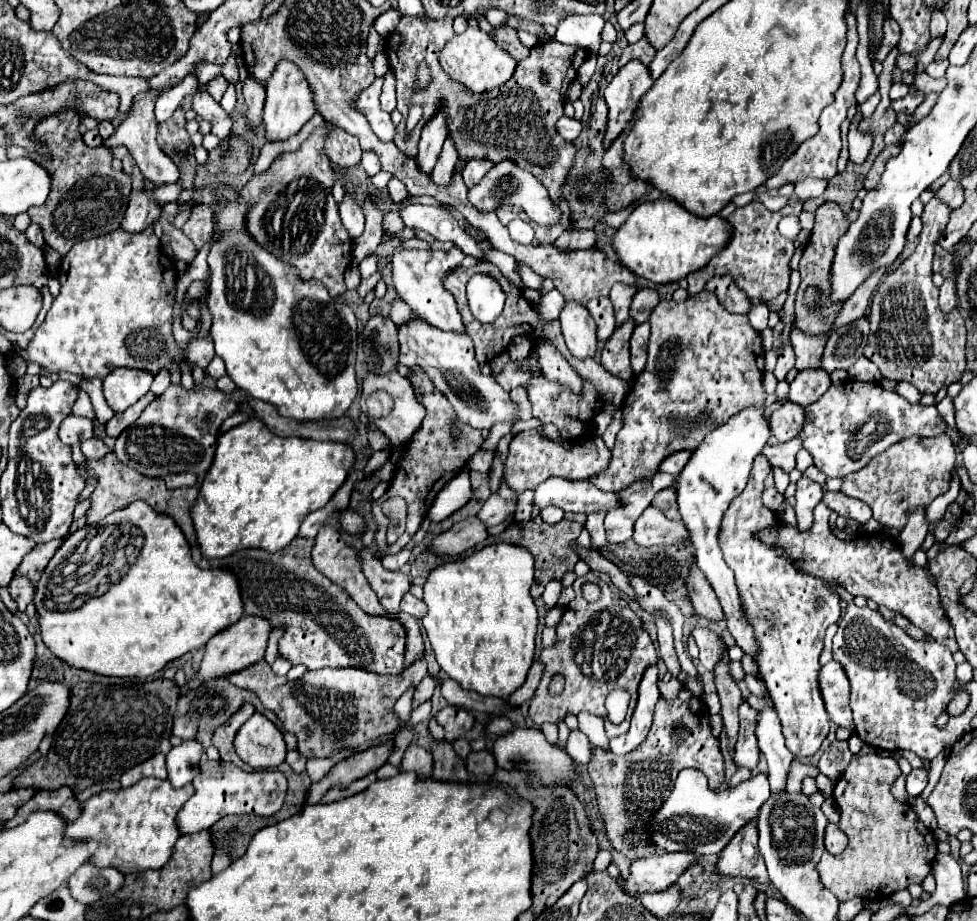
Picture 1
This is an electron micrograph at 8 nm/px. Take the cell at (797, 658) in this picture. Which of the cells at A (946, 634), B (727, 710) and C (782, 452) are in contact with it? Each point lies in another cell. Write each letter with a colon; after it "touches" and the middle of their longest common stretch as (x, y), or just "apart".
A: touches (787, 558)
B: apart
C: touches (766, 460)

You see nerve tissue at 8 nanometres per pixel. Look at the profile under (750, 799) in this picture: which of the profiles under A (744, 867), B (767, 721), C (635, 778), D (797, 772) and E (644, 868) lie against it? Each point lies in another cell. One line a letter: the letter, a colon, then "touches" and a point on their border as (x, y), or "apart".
A: touches (736, 833)
B: touches (769, 784)
C: touches (668, 795)
D: apart
E: touches (680, 851)

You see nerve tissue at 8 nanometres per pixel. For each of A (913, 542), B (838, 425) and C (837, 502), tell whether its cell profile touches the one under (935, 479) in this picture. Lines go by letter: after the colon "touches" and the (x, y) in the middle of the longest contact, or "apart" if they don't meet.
A: touches (909, 515)
B: touches (889, 447)
C: touches (858, 500)

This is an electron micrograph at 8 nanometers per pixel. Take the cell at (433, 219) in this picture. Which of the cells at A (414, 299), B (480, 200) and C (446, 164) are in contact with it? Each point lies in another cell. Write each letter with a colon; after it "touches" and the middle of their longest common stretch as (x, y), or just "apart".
A: touches (461, 250)
B: apart
C: apart

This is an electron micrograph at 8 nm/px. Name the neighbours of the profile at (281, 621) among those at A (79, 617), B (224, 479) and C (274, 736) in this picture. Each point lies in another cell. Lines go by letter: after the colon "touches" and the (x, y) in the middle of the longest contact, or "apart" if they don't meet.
A: touches (237, 585)
B: touches (260, 549)
C: apart

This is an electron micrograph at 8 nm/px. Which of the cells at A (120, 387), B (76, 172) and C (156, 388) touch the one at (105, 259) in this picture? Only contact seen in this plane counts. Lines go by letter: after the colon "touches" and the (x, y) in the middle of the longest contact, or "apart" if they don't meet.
A: touches (130, 368)
B: touches (88, 238)
C: touches (160, 371)

